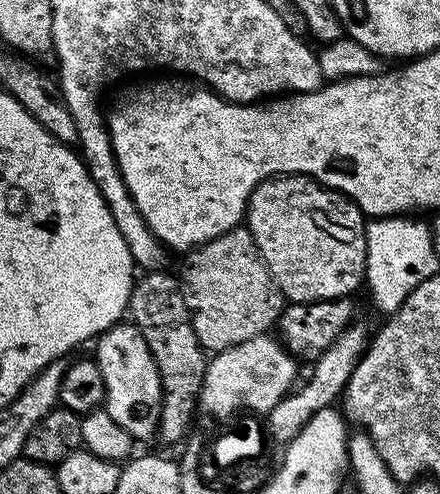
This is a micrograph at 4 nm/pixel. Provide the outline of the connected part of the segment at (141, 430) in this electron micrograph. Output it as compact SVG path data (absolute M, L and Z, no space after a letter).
M120 321L98 336L93 358L101 369L105 383L103 402L109 417L125 429L132 439L155 439L159 429L159 414L163 408L163 386L149 345L139 328L130 321Z

